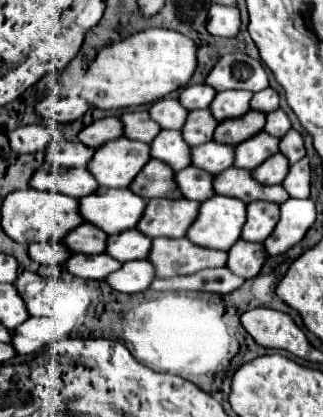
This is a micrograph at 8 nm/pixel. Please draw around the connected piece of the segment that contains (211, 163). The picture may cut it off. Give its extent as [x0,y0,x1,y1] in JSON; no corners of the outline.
[191,140,235,174]

